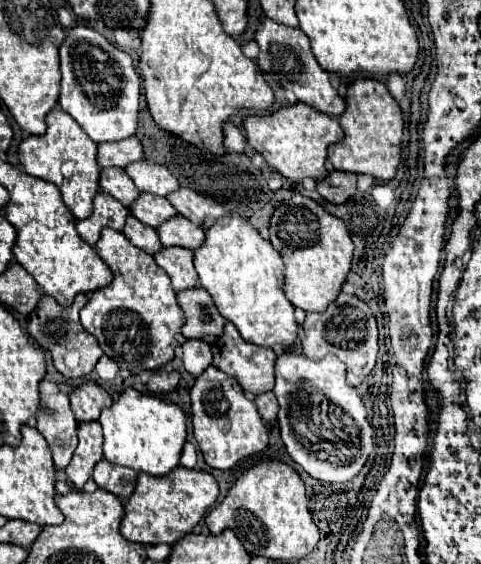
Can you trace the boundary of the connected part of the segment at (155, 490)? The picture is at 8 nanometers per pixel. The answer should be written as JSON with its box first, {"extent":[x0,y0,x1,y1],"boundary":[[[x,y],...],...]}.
{"extent":[121,467,219,545],"boundary":[[[177,467],[169,475],[153,477],[139,473],[137,487],[133,495],[125,501],[125,517],[121,523],[121,535],[127,541],[157,545],[173,545],[183,535],[189,535],[195,525],[205,517],[205,513],[215,505],[219,497],[219,485],[213,475],[197,469]]]}

